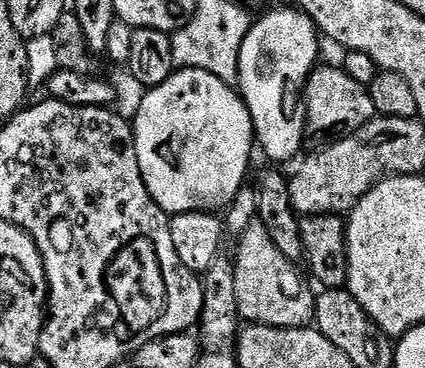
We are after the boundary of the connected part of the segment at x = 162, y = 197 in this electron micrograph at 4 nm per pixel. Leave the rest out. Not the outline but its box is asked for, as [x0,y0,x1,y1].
[132,68,252,215]

